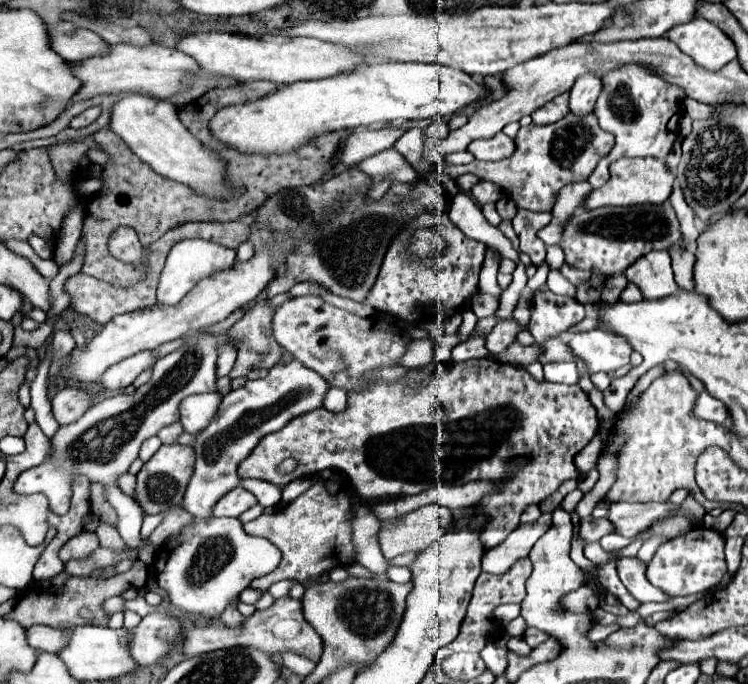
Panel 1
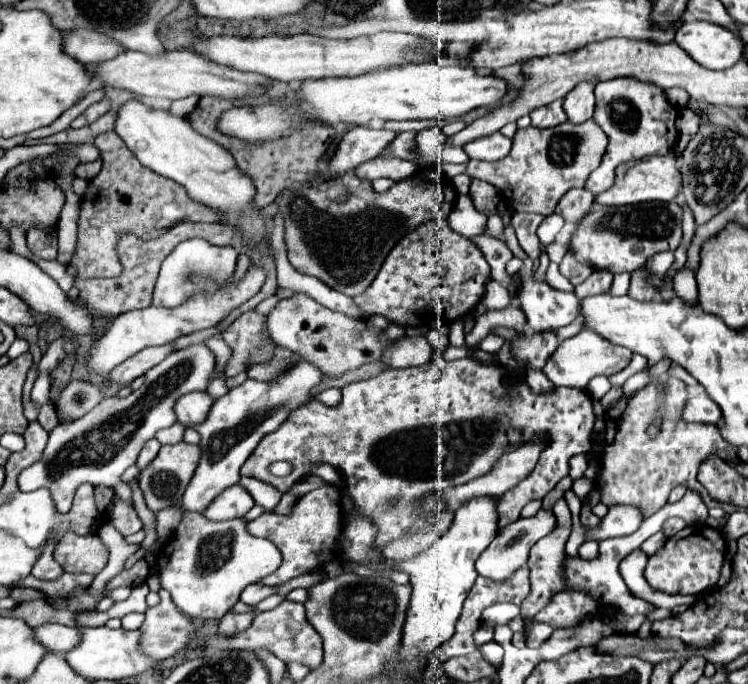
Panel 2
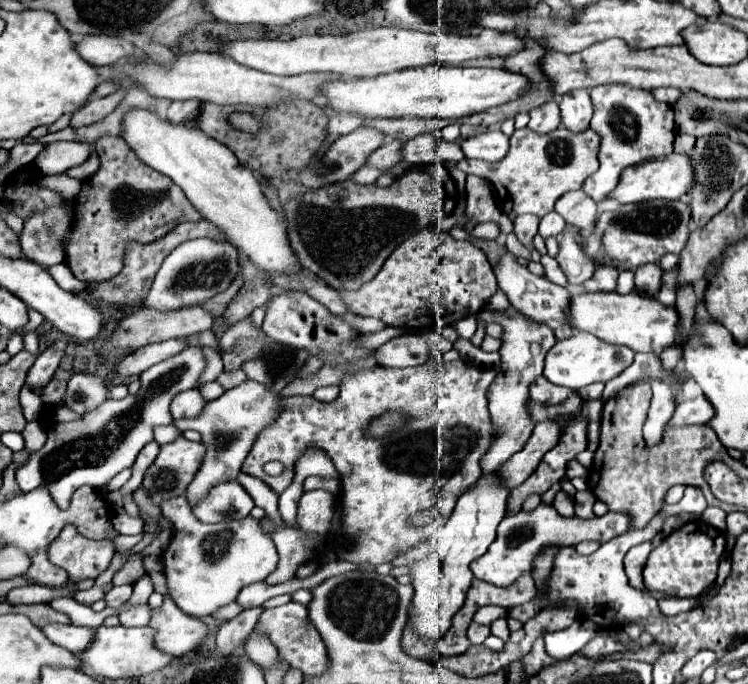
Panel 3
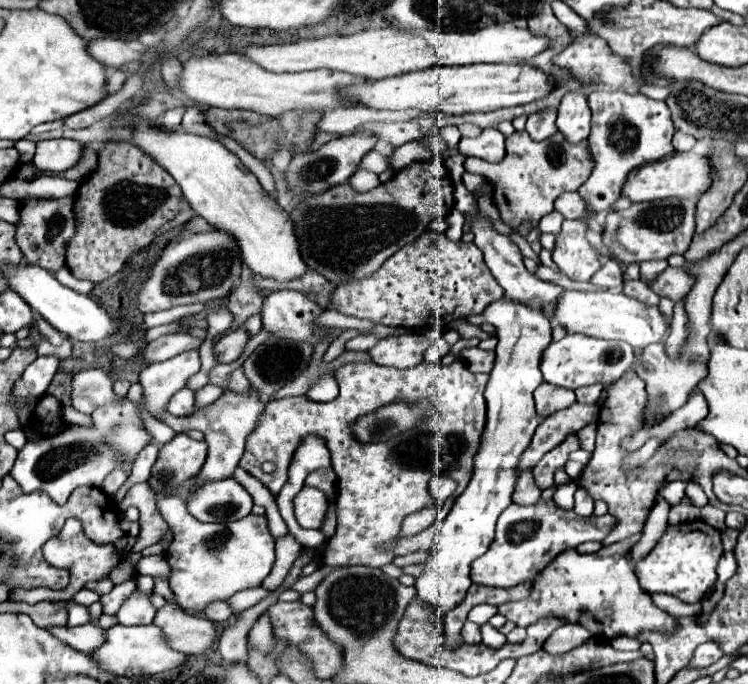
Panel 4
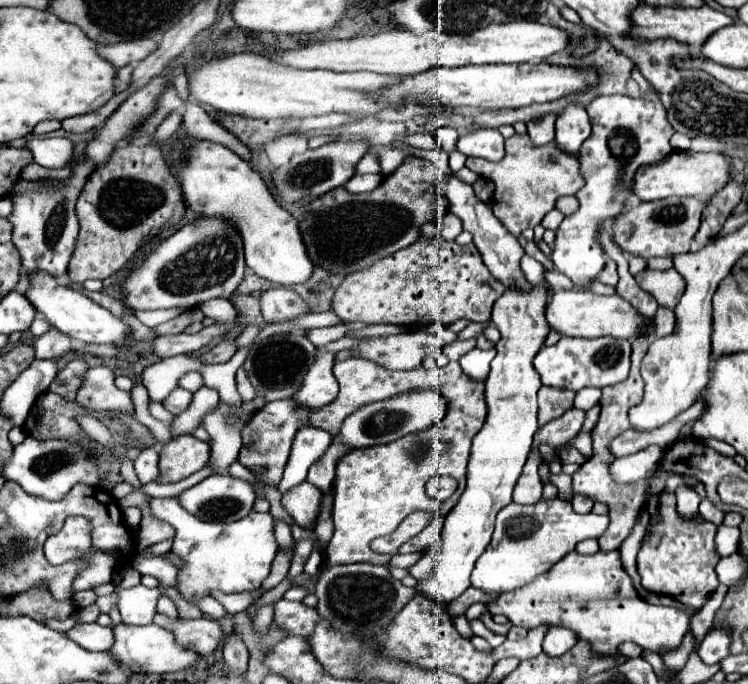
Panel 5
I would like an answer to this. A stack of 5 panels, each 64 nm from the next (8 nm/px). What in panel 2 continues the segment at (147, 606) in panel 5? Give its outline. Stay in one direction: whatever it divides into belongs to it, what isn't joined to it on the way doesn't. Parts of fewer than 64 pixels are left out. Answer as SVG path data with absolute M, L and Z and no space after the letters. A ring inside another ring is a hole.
M132 612L132 614L126 614L126 616L122 618L122 628L128 628L128 630L132 630L132 628L140 628L142 622L144 622L144 614Z

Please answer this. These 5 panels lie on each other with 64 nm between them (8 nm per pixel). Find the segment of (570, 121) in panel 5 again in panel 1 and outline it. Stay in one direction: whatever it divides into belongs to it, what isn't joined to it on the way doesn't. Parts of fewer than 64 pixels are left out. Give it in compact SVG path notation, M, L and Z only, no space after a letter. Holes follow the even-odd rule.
M584 74L584 78L576 80L576 84L570 90L570 102L568 102L570 112L576 116L590 114L594 110L598 94L600 94L600 80L588 78L588 74Z

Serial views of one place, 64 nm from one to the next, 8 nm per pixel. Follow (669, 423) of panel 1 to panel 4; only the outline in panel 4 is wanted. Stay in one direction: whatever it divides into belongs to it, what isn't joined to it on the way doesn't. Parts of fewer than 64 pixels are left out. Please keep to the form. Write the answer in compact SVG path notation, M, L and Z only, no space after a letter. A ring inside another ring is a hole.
M632 370L626 372L618 382L606 386L606 400L600 410L600 420L596 428L596 450L578 478L578 488L586 490L594 500L604 500L608 504L608 512L616 518L616 526L602 540L604 546L642 532L648 512L654 506L656 494L664 482L672 482L678 478L686 482L696 482L696 468L730 468L732 464L728 456L722 454L716 440L696 428L688 428L664 442L664 446L656 450L646 466L624 472L622 460L628 456L628 452L620 450L620 438L640 428L640 422L636 422L636 414L640 412L640 406L644 406L644 402L644 382Z

